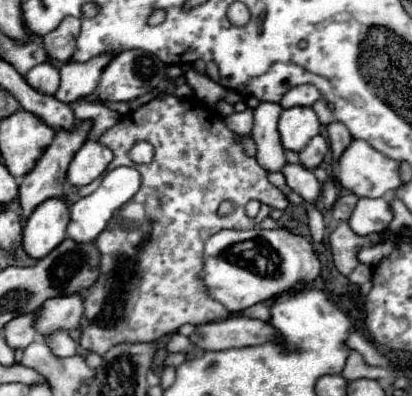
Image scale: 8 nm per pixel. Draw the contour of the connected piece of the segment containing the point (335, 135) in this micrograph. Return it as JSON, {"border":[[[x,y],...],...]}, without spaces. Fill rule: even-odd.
{"border":[[[331,123],[327,127],[327,135],[329,135],[329,141],[331,141],[331,151],[333,151],[333,167],[337,167],[337,159],[349,147],[353,137],[343,123]]]}

